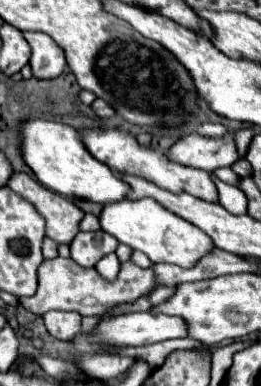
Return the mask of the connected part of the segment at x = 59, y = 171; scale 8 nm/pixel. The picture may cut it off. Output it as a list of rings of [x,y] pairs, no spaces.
[[[34,119],[26,123],[22,127],[22,153],[26,165],[34,171],[36,179],[64,197],[78,197],[104,205],[108,201],[122,201],[130,193],[128,183],[124,183],[104,163],[94,159],[94,155],[90,155],[86,145],[82,143],[80,133],[66,123],[44,119]]]

